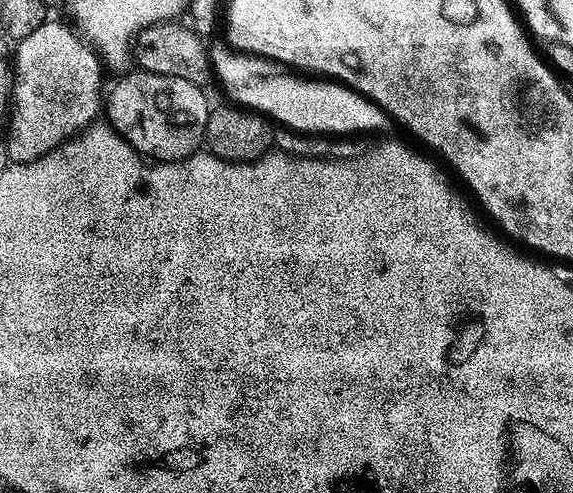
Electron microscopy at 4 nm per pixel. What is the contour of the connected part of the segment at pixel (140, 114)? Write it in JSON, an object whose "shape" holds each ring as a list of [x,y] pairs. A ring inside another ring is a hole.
{"shape":[[[136,71],[129,73],[113,90],[107,93],[108,124],[120,135],[131,148],[136,149],[142,157],[158,161],[181,161],[202,148],[205,139],[205,128],[211,102],[205,98],[206,90],[195,83],[187,83],[187,79],[179,79],[171,75]]]}

